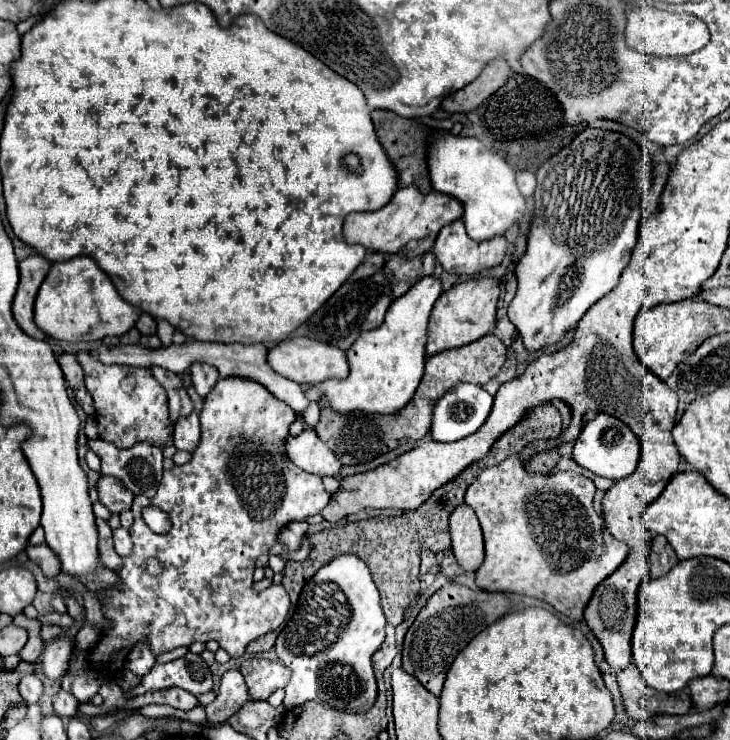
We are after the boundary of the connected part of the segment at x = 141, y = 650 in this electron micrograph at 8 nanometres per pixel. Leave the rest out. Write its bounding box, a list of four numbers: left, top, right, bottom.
[125,642,155,676]

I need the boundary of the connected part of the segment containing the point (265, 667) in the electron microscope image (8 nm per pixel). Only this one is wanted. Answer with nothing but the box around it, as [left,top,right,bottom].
[240,658,289,701]

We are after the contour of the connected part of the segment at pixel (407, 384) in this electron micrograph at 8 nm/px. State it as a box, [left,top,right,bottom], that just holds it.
[319,276,441,414]

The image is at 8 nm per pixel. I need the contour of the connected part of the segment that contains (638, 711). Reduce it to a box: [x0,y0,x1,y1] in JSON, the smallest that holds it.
[617,662,691,722]

